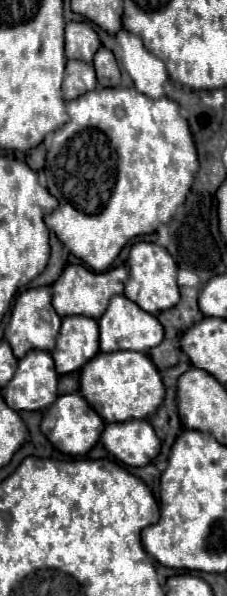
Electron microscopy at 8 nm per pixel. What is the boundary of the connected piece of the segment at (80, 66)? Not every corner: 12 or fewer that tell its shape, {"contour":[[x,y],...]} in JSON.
{"contour":[[67,61],[65,99],[97,87],[93,65]]}

